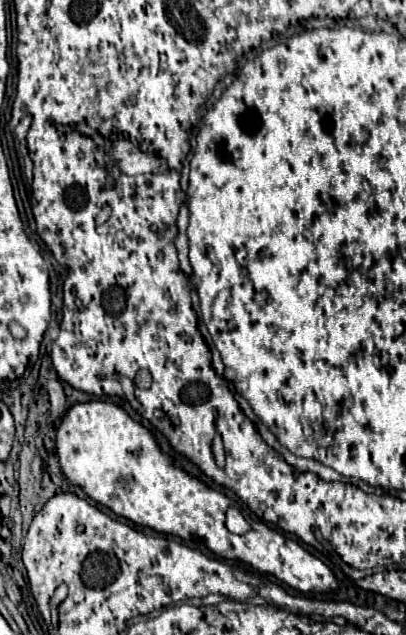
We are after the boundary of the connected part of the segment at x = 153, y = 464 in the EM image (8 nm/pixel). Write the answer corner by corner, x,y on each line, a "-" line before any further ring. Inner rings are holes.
88,401
68,409
58,427
56,451
62,473
74,485
82,487
90,499
134,525
182,539
198,537
218,557
248,563
302,593
338,591
338,581
328,565
310,555
298,541
276,533
268,525
258,523
258,527
246,535
232,535
224,525
224,517
228,507
236,503
174,467
170,457
160,451
152,433
114,403

